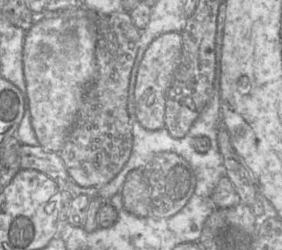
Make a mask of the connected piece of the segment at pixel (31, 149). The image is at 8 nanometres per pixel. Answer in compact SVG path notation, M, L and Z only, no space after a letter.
M22 144L19 157L21 169L34 169L48 175L57 182L60 191L65 190L66 182L71 181L63 159L56 152L47 151L40 145Z

